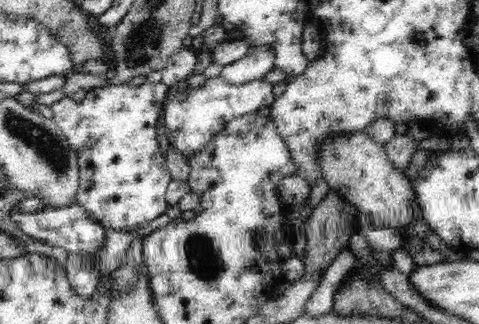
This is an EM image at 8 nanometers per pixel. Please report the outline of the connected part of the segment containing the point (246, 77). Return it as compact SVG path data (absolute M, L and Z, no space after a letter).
M267 48L249 51L242 59L223 66L219 76L231 85L243 85L264 77L272 70L273 52Z

